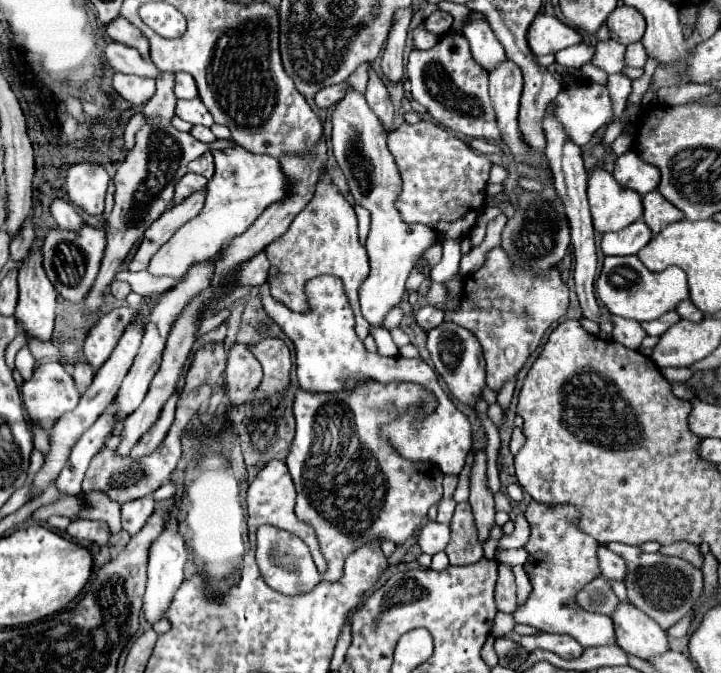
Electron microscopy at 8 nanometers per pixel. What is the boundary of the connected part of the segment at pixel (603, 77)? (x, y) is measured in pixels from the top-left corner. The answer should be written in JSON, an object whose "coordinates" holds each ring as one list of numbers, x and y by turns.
{"coordinates":[[592,63,583,65,579,70,583,74,583,76,589,78,590,81,606,85,608,77,607,73,605,73,605,71,599,69,598,67,595,67]]}

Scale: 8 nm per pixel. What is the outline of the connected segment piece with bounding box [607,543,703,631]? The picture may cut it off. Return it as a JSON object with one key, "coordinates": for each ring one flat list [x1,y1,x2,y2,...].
{"coordinates":[[607,543,607,547,613,553,621,555,627,563,625,587,629,601,635,607,639,607,645,615,649,615,653,621,657,621,659,627,663,627,665,631,679,619,683,619,693,609,697,599,703,595,703,573,691,563,659,553,643,553,639,547,623,543]]}

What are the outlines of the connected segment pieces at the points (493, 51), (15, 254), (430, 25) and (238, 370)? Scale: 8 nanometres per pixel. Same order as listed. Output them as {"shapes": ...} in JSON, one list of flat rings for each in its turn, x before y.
{"shapes":[[[467,19,463,25,463,35,469,39,475,61,481,63,487,71,505,59,503,45,499,39,495,39,495,33,485,19]],[[29,217,23,223,23,227,17,231,15,239,11,241,11,259,23,261,29,255,29,251,33,247,33,241,35,241,35,227,33,227,33,219]],[[439,9,427,17,427,29,437,33,437,35,449,31,451,23,453,23,453,17,449,13,445,13,445,11,439,11]],[[235,343,229,351,229,361,227,361,227,401,225,405,241,405,251,401,251,395,259,387,259,379,263,375,259,361,247,345]]]}

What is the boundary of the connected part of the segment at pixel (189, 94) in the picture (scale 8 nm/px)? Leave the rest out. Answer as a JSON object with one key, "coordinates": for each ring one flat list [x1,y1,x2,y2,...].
{"coordinates":[[175,73,174,93,178,99,193,99,198,97,195,80,189,73]]}

